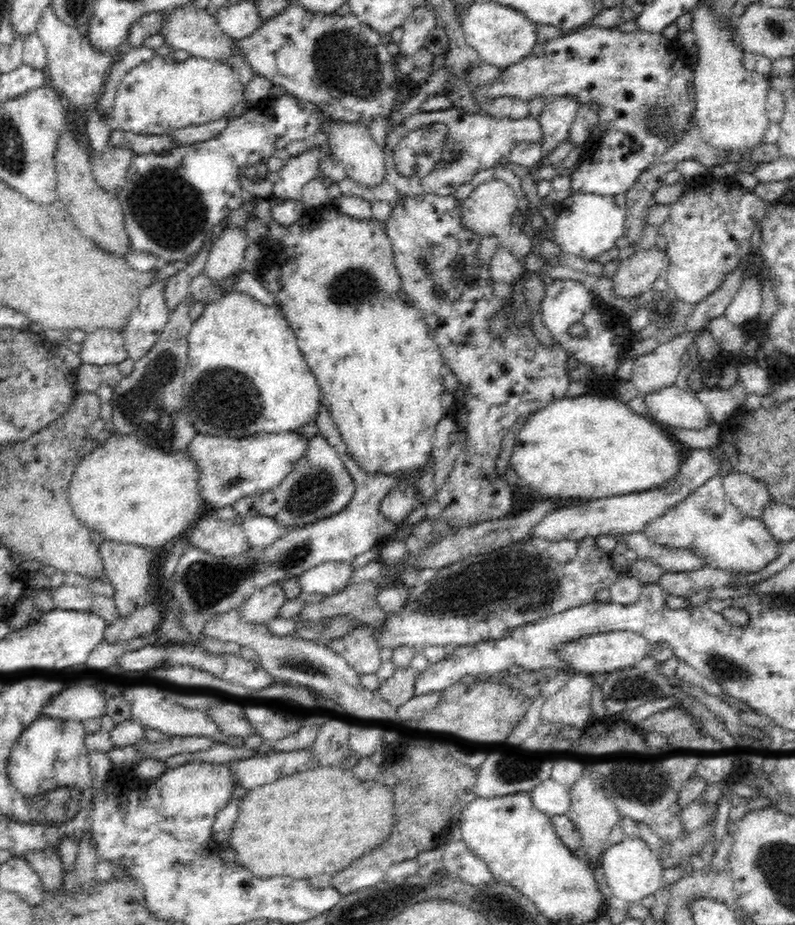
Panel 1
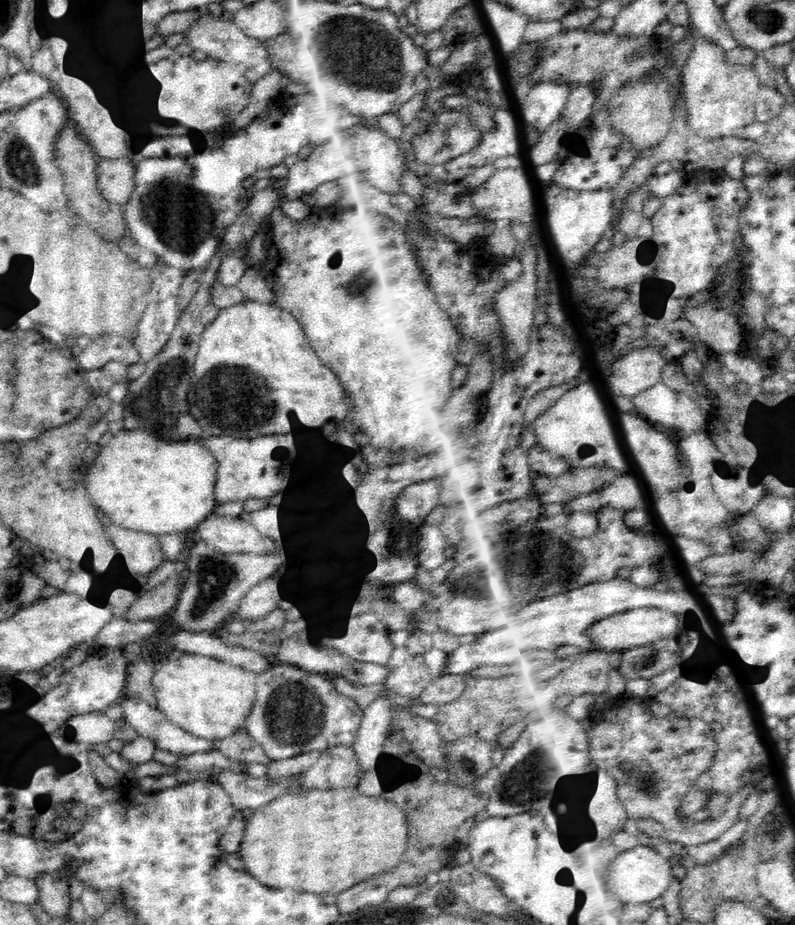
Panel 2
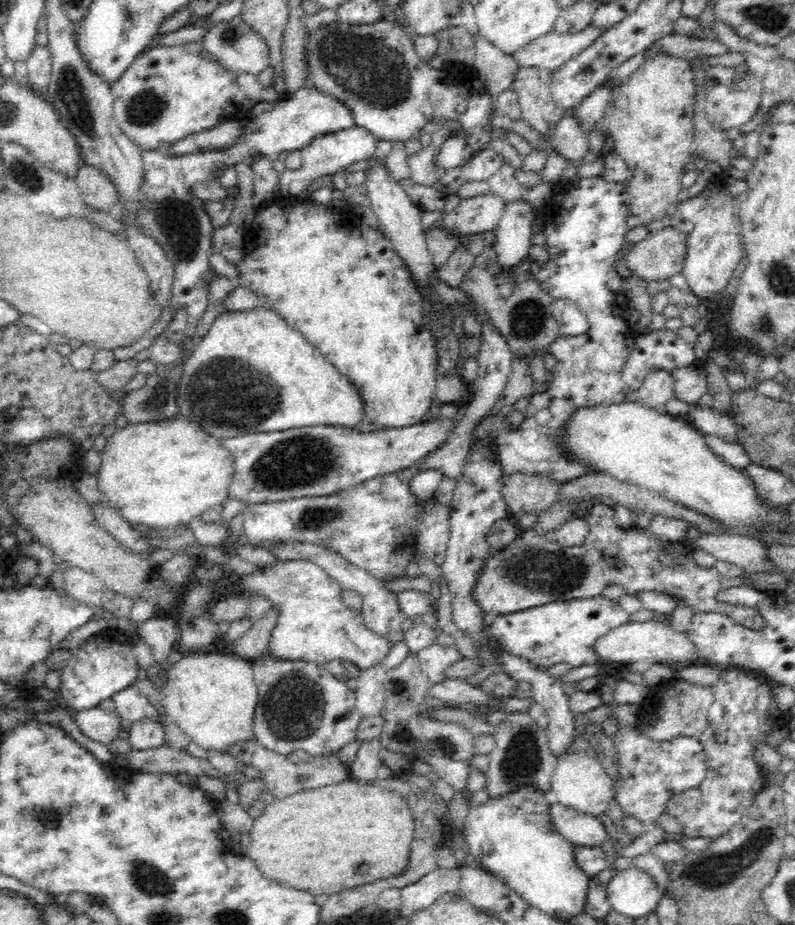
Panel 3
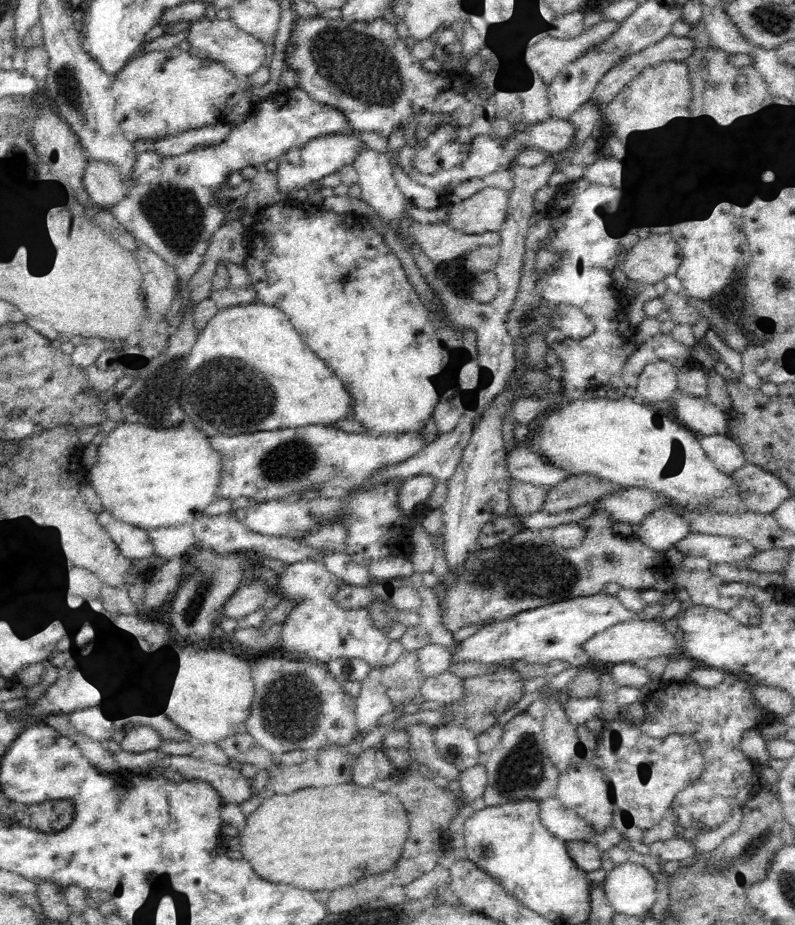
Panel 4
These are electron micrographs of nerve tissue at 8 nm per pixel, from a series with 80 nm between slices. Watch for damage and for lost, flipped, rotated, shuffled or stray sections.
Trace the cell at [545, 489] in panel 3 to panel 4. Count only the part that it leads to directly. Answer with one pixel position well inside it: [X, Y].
[525, 498]

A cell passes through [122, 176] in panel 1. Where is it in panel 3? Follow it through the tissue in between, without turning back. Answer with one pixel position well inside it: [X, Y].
[97, 190]

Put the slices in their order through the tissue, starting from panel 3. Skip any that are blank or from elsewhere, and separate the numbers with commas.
3, 4, 2, 1

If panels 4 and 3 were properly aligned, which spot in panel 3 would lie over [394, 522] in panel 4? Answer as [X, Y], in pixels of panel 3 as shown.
[394, 522]

